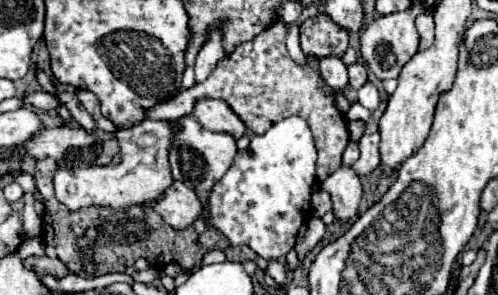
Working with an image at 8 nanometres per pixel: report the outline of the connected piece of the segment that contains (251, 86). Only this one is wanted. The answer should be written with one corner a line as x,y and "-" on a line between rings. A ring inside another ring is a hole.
276,23
262,31
248,43
236,47
230,57
224,57
212,75
204,83
196,83
192,89
180,91
174,99
160,103
146,111
146,119
176,121
194,111
198,99
222,99
242,119
242,123
256,135
264,135
274,123
298,115
306,119
312,129
314,145
318,153
316,179
322,183
342,165
342,151
346,149
350,135
344,115
336,109
334,99
328,95
328,87
312,67
296,65
286,51
286,25

